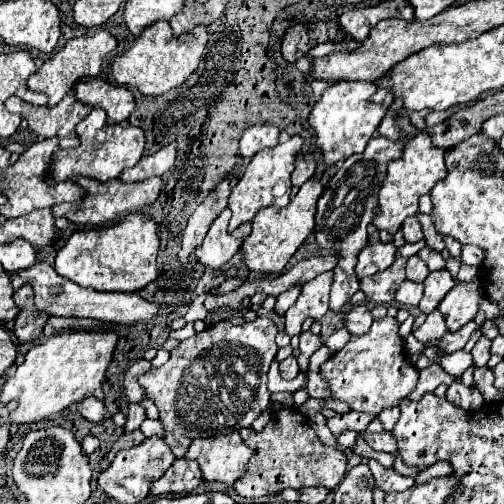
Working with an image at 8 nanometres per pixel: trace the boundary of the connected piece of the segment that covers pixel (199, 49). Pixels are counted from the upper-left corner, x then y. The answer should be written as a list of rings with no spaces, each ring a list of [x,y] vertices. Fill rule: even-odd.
[[[160,20],[148,26],[136,38],[134,46],[114,60],[112,64],[114,80],[122,86],[138,88],[144,96],[160,96],[162,92],[180,86],[198,68],[206,42],[208,42],[208,28],[202,24],[182,36],[174,36],[170,24],[166,20]]]

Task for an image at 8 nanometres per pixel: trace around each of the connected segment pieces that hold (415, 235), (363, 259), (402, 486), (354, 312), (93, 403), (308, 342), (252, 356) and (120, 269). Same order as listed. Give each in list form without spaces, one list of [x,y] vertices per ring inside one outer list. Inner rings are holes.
[[[410,216],[410,218],[404,220],[402,232],[404,232],[404,240],[406,240],[406,242],[418,242],[418,240],[424,238],[424,236],[422,236],[422,228],[420,228],[416,216]]]
[[[384,242],[368,244],[358,256],[358,264],[356,264],[358,280],[386,270],[394,262],[394,252],[396,252],[396,246],[392,244],[384,244]]]
[[[376,460],[368,462],[374,478],[376,478],[376,486],[384,492],[404,492],[408,488],[414,486],[414,478],[410,476],[400,476],[398,472],[394,472],[392,468],[384,468],[382,464],[378,464]]]
[[[364,304],[354,306],[344,316],[344,328],[348,328],[350,334],[364,334],[372,324],[372,314]]]
[[[86,398],[78,406],[78,412],[90,422],[100,422],[104,418],[104,402],[96,400],[96,398]]]
[[[302,332],[300,334],[300,356],[298,356],[298,364],[300,370],[306,372],[308,370],[308,360],[310,356],[320,348],[320,338],[314,336],[312,332]]]
[[[266,316],[242,326],[222,320],[180,342],[180,346],[170,352],[170,362],[140,376],[140,386],[160,412],[164,442],[176,458],[184,458],[194,438],[248,428],[268,408],[270,392],[266,380],[268,368],[278,352],[274,342],[276,334],[276,324]]]
[[[128,214],[120,224],[74,232],[56,254],[56,272],[68,280],[100,292],[138,292],[158,278],[156,252],[160,246],[158,226],[142,214]]]

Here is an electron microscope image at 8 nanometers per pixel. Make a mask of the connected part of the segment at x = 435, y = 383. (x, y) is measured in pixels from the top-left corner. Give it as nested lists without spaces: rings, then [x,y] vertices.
[[[430,364],[428,368],[420,370],[420,380],[418,380],[418,388],[414,388],[414,392],[408,396],[412,400],[420,400],[424,392],[434,392],[440,384],[450,386],[456,378],[452,374],[448,374],[442,366],[438,364]]]

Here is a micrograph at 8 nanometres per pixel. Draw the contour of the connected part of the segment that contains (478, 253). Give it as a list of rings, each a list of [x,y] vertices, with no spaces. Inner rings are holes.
[[[462,246],[462,264],[470,266],[480,266],[482,264],[482,250],[478,246]]]

